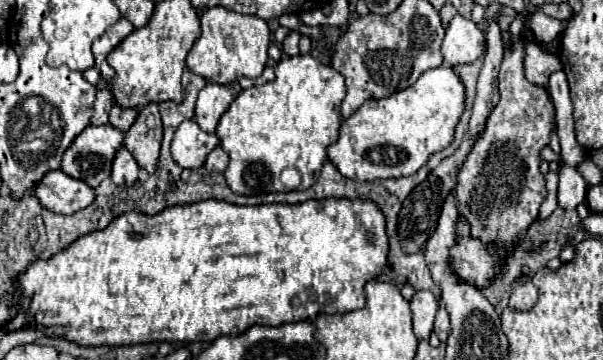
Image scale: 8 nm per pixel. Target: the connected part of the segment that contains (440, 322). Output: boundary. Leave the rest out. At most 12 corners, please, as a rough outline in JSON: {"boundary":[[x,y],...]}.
{"boundary":[[442,305],[438,309],[434,331],[440,341],[450,335],[450,317]]}

